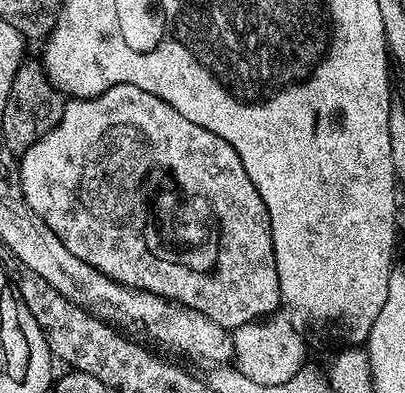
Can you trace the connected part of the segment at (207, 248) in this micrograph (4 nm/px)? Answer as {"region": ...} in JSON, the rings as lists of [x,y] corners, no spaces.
{"region":[[[128,84],[113,86],[84,100],[68,99],[63,105],[61,122],[57,122],[57,126],[53,126],[42,138],[33,142],[33,146],[21,153],[18,160],[17,187],[33,214],[41,217],[45,226],[49,226],[49,230],[53,230],[53,234],[57,234],[57,238],[65,242],[65,250],[69,250],[69,254],[77,254],[81,262],[89,262],[89,266],[93,266],[109,279],[127,288],[135,288],[138,292],[151,292],[176,304],[183,304],[186,308],[205,314],[228,330],[262,320],[280,311],[279,283],[269,214],[265,210],[265,202],[261,202],[261,194],[257,194],[257,186],[249,182],[249,174],[245,174],[245,166],[241,166],[237,150],[233,150],[233,146],[225,142],[225,138],[217,138],[217,134],[205,130],[205,126],[189,122],[189,118],[185,118],[185,114],[181,114],[169,102]]]}

